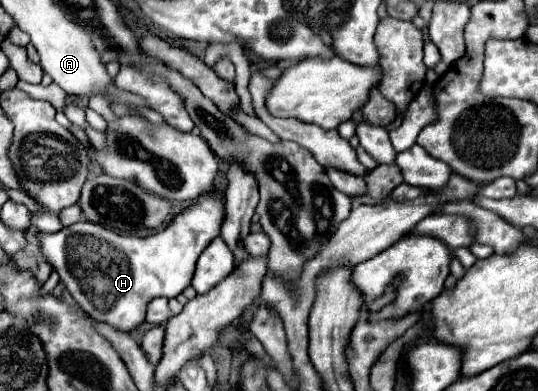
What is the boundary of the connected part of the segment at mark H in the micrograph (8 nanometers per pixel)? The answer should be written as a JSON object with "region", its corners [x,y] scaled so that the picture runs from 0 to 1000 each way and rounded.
{"region":[[[394,488],[379,494],[379,504],[368,504],[368,514],[353,529],[346,529],[335,550],[323,555],[323,565],[305,586],[279,606],[245,606],[245,601],[219,601],[190,575],[175,575],[167,565],[145,565],[130,581],[119,581],[104,596],[82,596],[67,591],[67,611],[74,616],[74,637],[89,673],[104,688],[112,703],[112,719],[123,729],[130,754],[141,765],[141,775],[178,821],[193,821],[216,841],[245,847],[260,826],[268,826],[271,780],[286,760],[327,760],[335,754],[357,719],[361,678],[372,657],[372,647],[383,637],[383,627],[409,601],[409,575],[416,565],[416,519],[413,504]]]}

